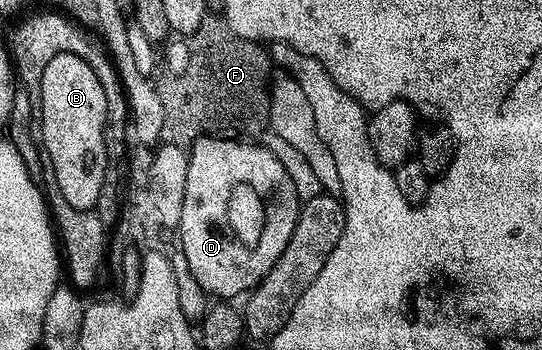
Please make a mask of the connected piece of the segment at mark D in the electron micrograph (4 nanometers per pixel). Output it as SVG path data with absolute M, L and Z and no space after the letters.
M256 142L252 148L234 147L234 146L218 146L208 143L199 148L193 154L193 166L189 171L189 186L186 193L186 201L182 203L182 221L178 228L180 234L179 250L183 251L186 261L190 265L190 273L194 273L194 281L198 281L198 285L209 296L215 297L220 301L235 300L235 295L243 296L245 293L251 292L253 287L257 287L266 277L266 273L270 273L270 269L274 269L274 265L278 261L278 257L282 257L282 249L286 249L286 245L290 241L290 237L296 228L296 222L300 216L302 206L302 195L299 195L298 184L290 179L290 176L283 169L282 162L278 161L278 157Z

